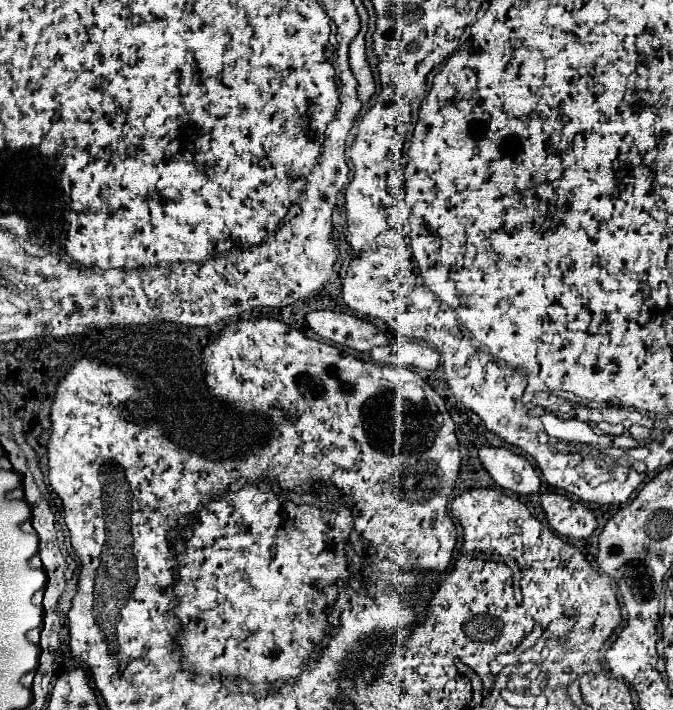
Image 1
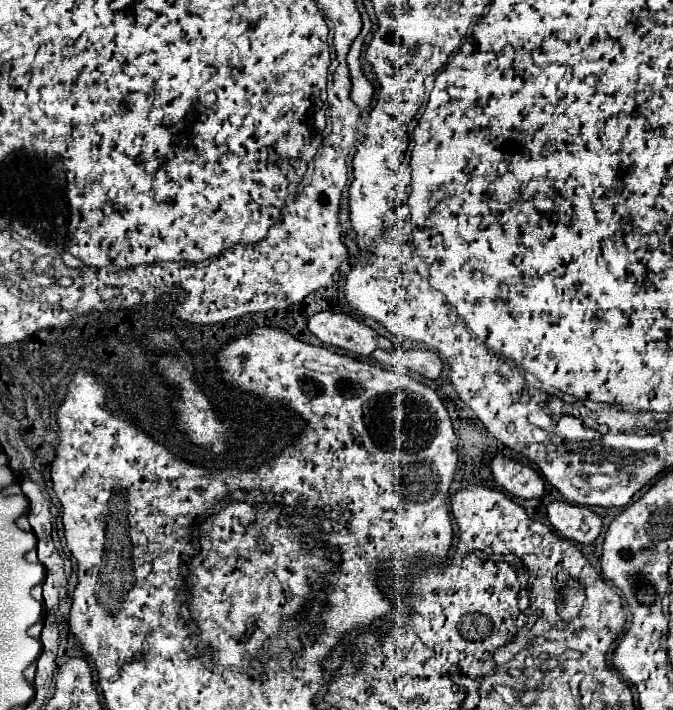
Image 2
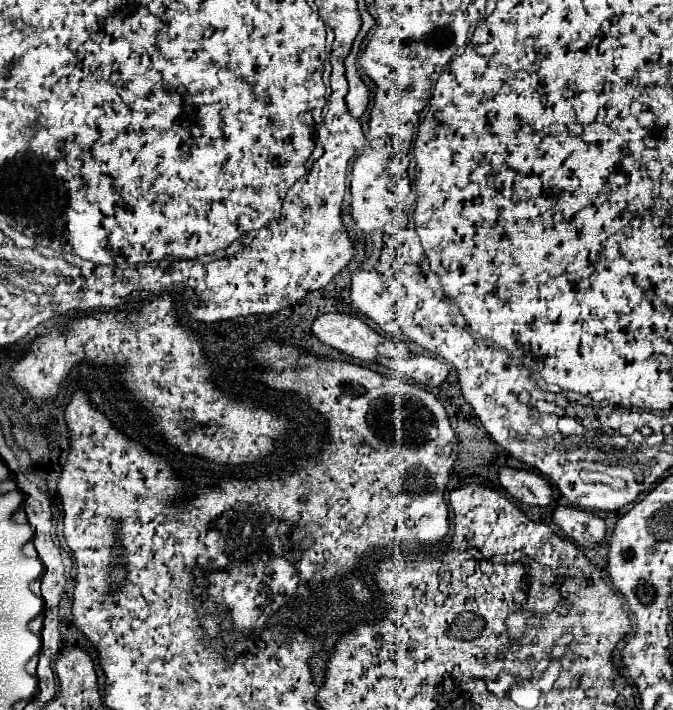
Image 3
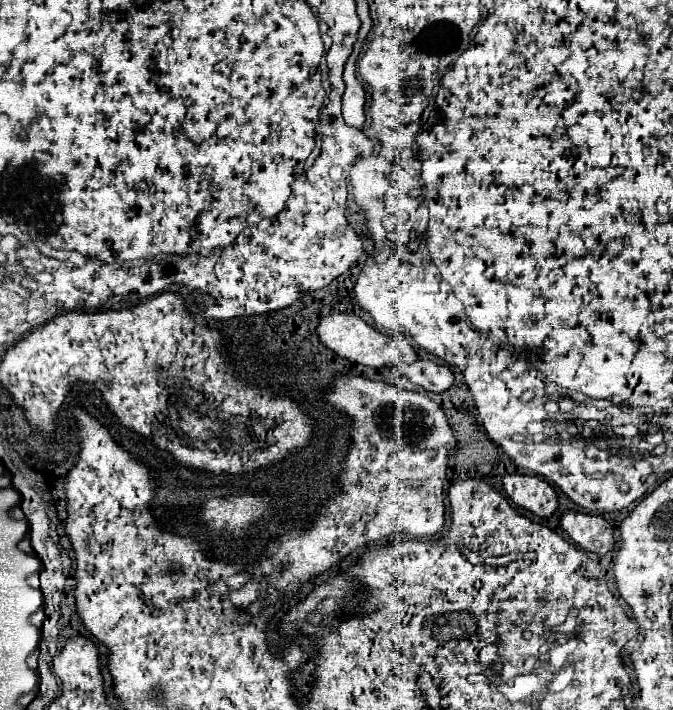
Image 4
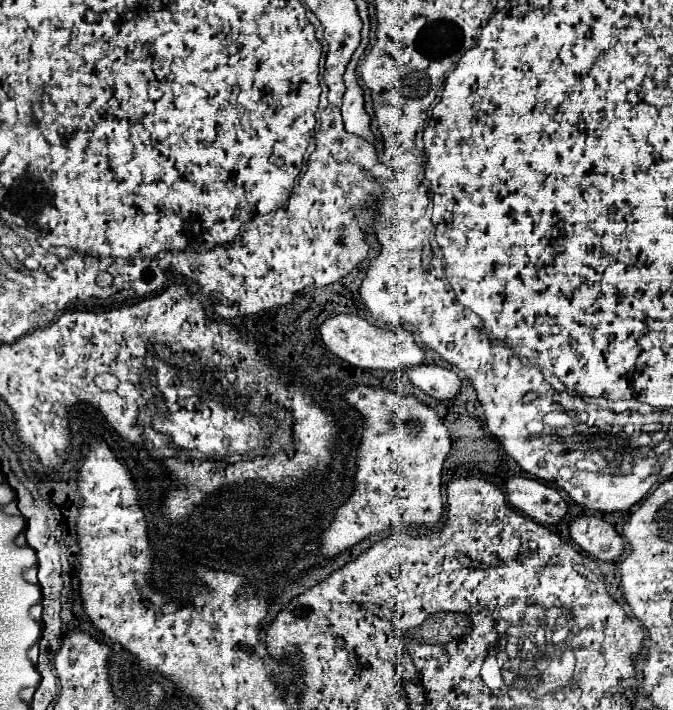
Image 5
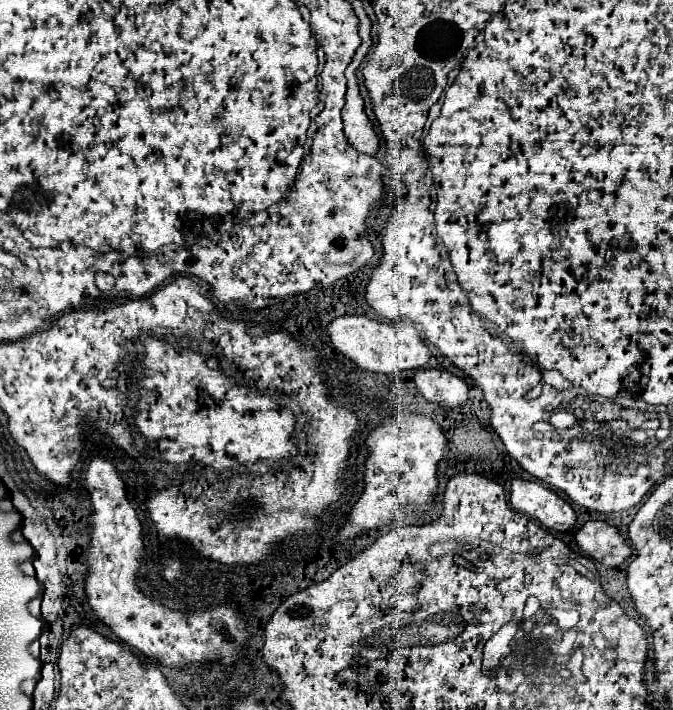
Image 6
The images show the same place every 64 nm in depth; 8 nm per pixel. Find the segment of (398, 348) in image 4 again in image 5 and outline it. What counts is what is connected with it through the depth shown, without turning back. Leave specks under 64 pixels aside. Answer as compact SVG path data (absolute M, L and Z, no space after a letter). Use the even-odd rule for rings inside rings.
M338 314L328 318L320 326L320 336L326 344L328 350L332 350L338 358L366 370L398 370L406 366L416 366L424 362L424 352L416 344L410 332L390 332L390 330L380 330L374 324L366 322L360 316L354 314Z

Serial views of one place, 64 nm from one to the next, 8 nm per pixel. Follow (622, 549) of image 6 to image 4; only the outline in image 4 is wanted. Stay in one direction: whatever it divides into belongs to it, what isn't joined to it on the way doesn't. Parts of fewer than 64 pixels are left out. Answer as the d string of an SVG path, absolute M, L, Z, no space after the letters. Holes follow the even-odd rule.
M566 510L560 516L560 524L562 524L562 530L566 530L568 536L586 552L604 556L614 550L612 526L602 516Z

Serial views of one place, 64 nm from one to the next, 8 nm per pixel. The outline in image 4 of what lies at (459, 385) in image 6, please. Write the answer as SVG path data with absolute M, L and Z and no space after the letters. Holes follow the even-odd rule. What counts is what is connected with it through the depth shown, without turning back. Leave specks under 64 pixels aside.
M416 360L412 364L396 364L392 368L396 368L398 374L412 380L412 384L418 384L424 390L432 390L432 392L448 390L454 380L452 370L448 366L436 364L432 360Z

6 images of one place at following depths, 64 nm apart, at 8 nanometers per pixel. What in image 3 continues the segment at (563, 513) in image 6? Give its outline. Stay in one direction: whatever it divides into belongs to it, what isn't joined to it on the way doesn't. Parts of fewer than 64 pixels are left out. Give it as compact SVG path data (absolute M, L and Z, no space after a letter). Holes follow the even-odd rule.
M502 466L498 470L498 482L510 496L518 498L524 504L548 506L552 502L550 482L532 470Z

